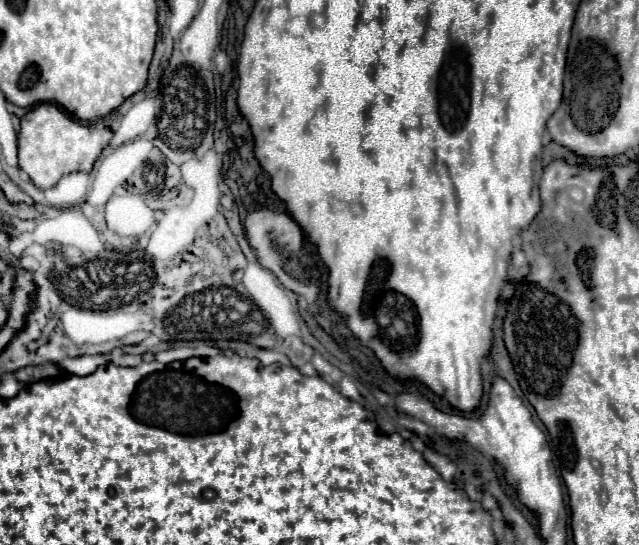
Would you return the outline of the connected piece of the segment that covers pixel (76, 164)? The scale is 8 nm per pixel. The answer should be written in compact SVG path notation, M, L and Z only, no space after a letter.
M38 104L34 110L22 116L20 134L18 134L18 166L32 178L32 182L48 190L64 174L70 172L90 172L100 152L112 140L110 128L82 126L76 120L68 118L54 104Z

